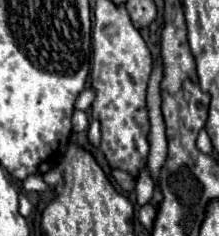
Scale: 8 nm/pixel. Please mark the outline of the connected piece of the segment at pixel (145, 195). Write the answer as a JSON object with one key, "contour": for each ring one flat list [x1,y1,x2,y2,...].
{"contour":[[147,167,141,169,141,173,137,175,137,187,135,187,135,191,137,191,137,203,139,205,145,205,145,203,151,201,153,191,155,191,155,181,151,179,151,173,149,173]]}

